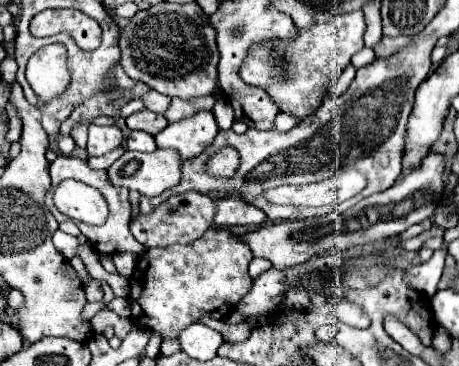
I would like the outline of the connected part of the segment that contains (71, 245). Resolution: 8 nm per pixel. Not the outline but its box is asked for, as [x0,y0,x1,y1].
[54,229,80,259]

